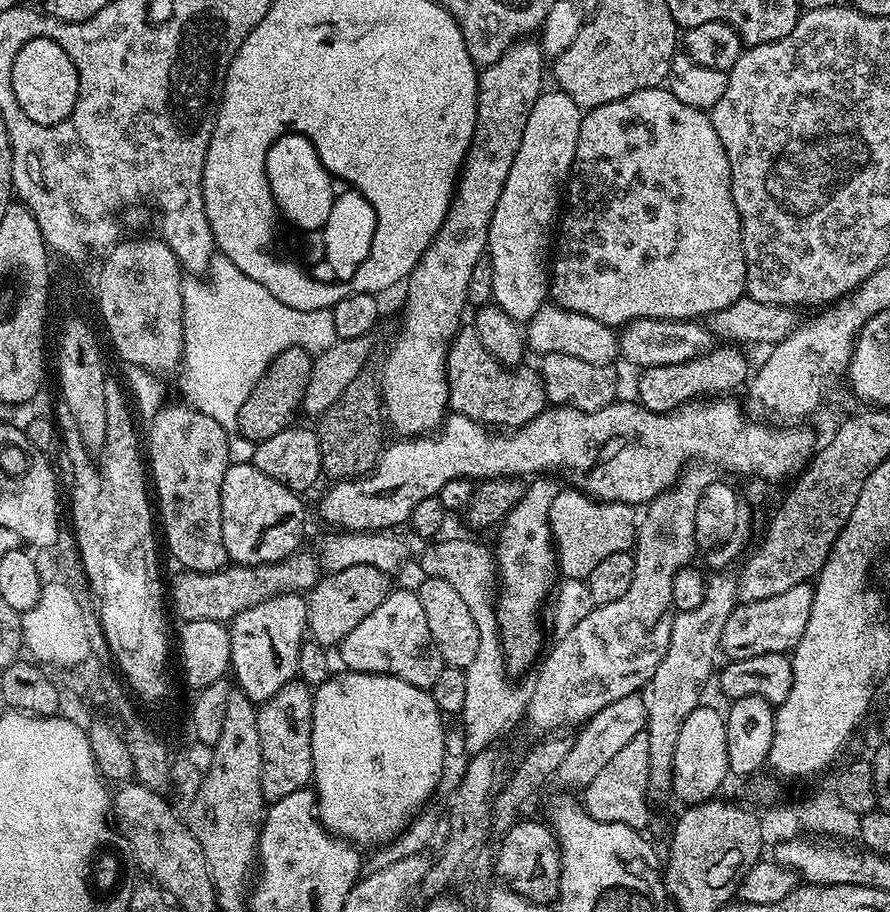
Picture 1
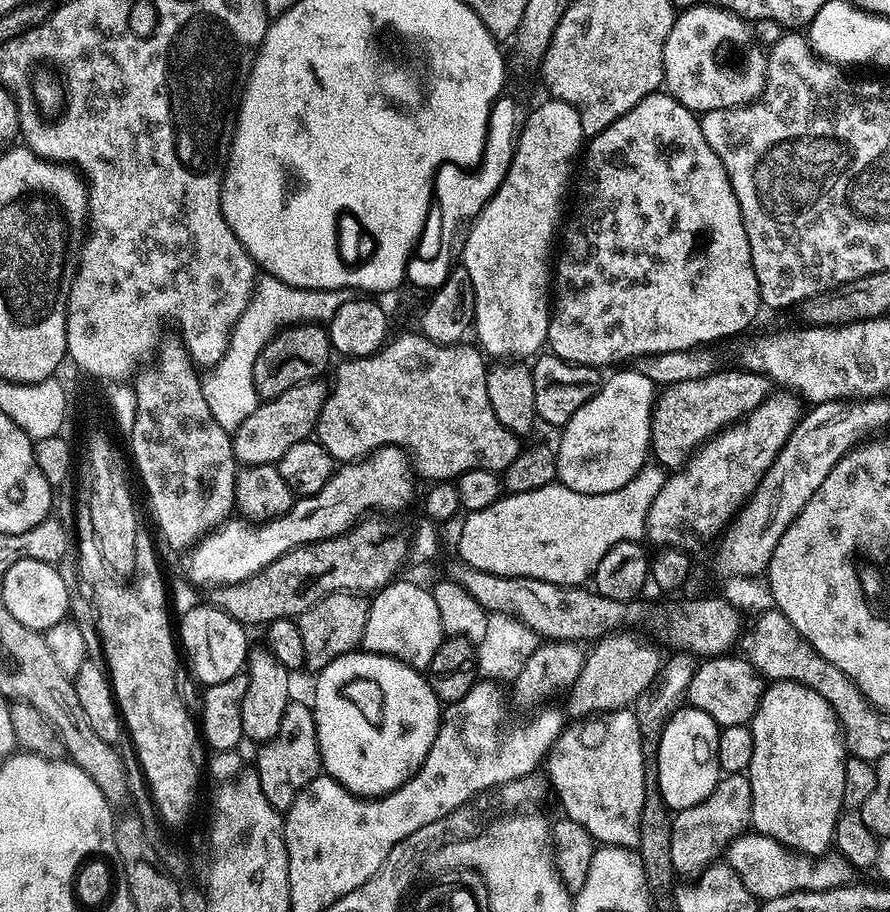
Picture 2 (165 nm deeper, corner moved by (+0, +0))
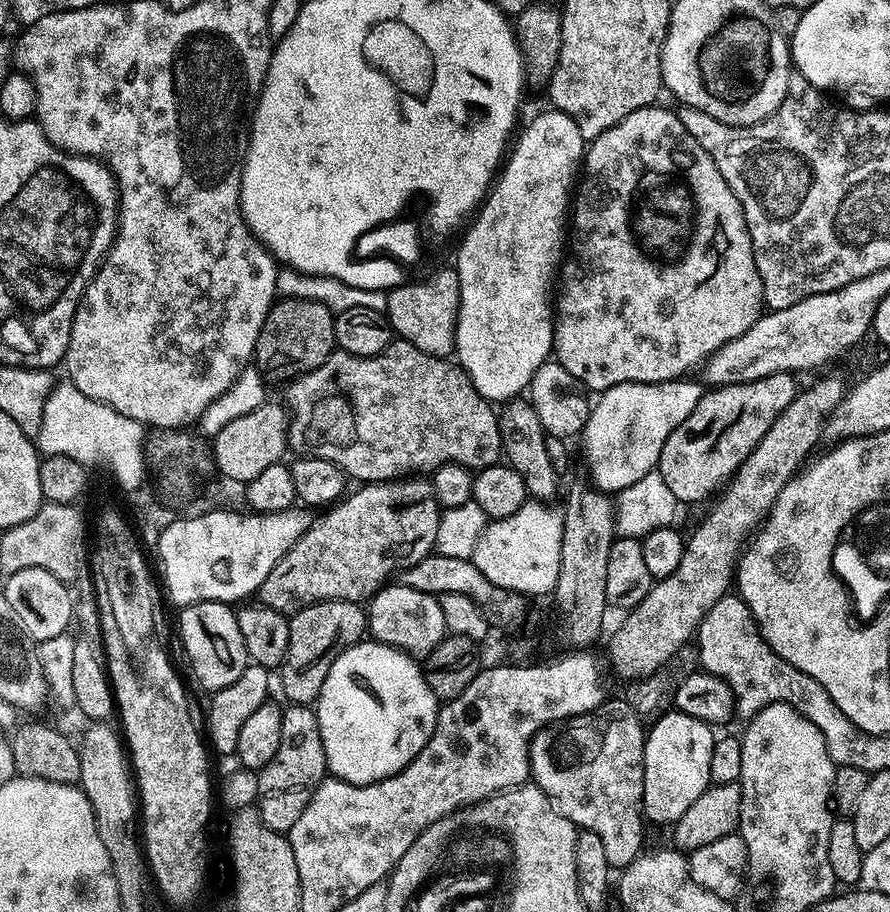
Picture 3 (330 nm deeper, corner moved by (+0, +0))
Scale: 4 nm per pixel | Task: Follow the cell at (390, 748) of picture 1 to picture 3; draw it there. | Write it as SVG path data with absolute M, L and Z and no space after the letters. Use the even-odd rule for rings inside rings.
M368 638L359 644L350 646L342 654L338 654L334 666L330 666L330 674L326 674L326 682L322 682L322 690L320 691L319 698L316 699L314 711L318 718L318 730L322 734L322 746L326 754L328 772L335 779L345 780L351 784L373 784L401 772L424 749L426 742L432 737L432 732L436 729L438 701L426 682L421 665L413 657L398 651L397 648L390 647L389 644L378 644L375 640Z

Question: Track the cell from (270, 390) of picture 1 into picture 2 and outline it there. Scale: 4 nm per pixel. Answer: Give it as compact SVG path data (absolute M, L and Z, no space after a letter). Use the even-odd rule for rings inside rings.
M294 324L291 328L281 328L258 354L254 362L254 390L261 401L278 398L294 386L307 380L323 377L324 371L333 363L334 353L328 337L327 327L319 324ZM332 360L332 361L331 361Z

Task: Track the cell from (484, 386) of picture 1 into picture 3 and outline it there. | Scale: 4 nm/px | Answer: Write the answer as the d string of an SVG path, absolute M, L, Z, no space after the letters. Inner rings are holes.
M399 338L393 339L385 352L377 356L355 356L349 352L335 351L314 370L305 372L303 376L295 377L287 385L288 404L286 412L288 419L288 447L297 457L317 456L326 458L326 462L334 462L349 477L352 476L356 482L375 482L377 480L394 480L405 474L431 474L444 464L461 464L469 470L488 468L491 464L499 464L502 460L502 449L500 447L500 422L498 412L489 401L484 400L472 383L464 375L463 371L451 359L431 356L422 350L415 348L410 342Z

